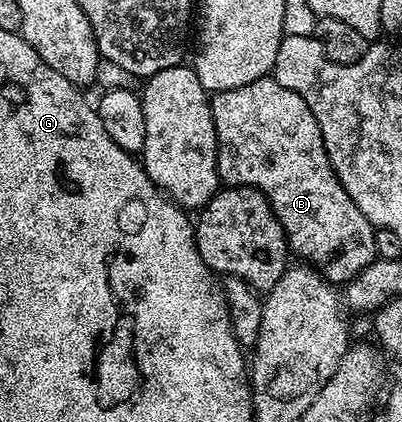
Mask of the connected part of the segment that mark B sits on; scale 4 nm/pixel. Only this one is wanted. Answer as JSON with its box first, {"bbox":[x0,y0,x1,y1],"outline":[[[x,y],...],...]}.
{"bbox":[210,78,376,286],"outline":[[[263,78],[256,82],[248,82],[248,86],[240,86],[236,90],[224,90],[223,92],[213,93],[210,106],[212,118],[215,120],[216,138],[218,139],[218,174],[221,183],[226,186],[250,188],[252,180],[260,182],[260,174],[256,170],[258,162],[260,162],[262,164],[262,184],[264,184],[262,193],[268,198],[268,202],[272,206],[280,226],[286,231],[286,243],[289,251],[293,255],[295,252],[296,255],[303,256],[301,258],[303,261],[308,262],[311,268],[317,269],[323,279],[329,280],[335,286],[345,286],[354,280],[356,274],[360,270],[364,270],[376,258],[376,242],[374,241],[376,229],[374,225],[368,222],[368,218],[364,218],[360,206],[356,206],[356,202],[352,202],[348,190],[344,190],[344,186],[338,181],[338,175],[334,172],[332,162],[326,153],[324,138],[320,134],[320,126],[316,122],[312,110],[308,110],[308,102],[304,102],[304,98],[300,98],[300,94],[288,90],[288,86],[280,86],[280,82],[276,82],[273,78]]]}

